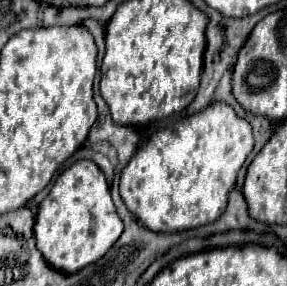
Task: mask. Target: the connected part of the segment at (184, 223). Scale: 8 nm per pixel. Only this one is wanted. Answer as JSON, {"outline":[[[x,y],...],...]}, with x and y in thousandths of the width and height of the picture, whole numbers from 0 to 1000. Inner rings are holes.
{"outline":[[[746,357],[718,385],[641,413],[606,434],[606,448],[578,448],[544,462],[439,573],[418,629],[418,685],[439,727],[460,741],[474,769],[488,769],[530,811],[627,811],[690,797],[746,776],[787,727],[794,671],[822,636],[822,608],[843,587],[857,545],[885,517],[878,441],[829,413],[822,392],[787,357]]]}

